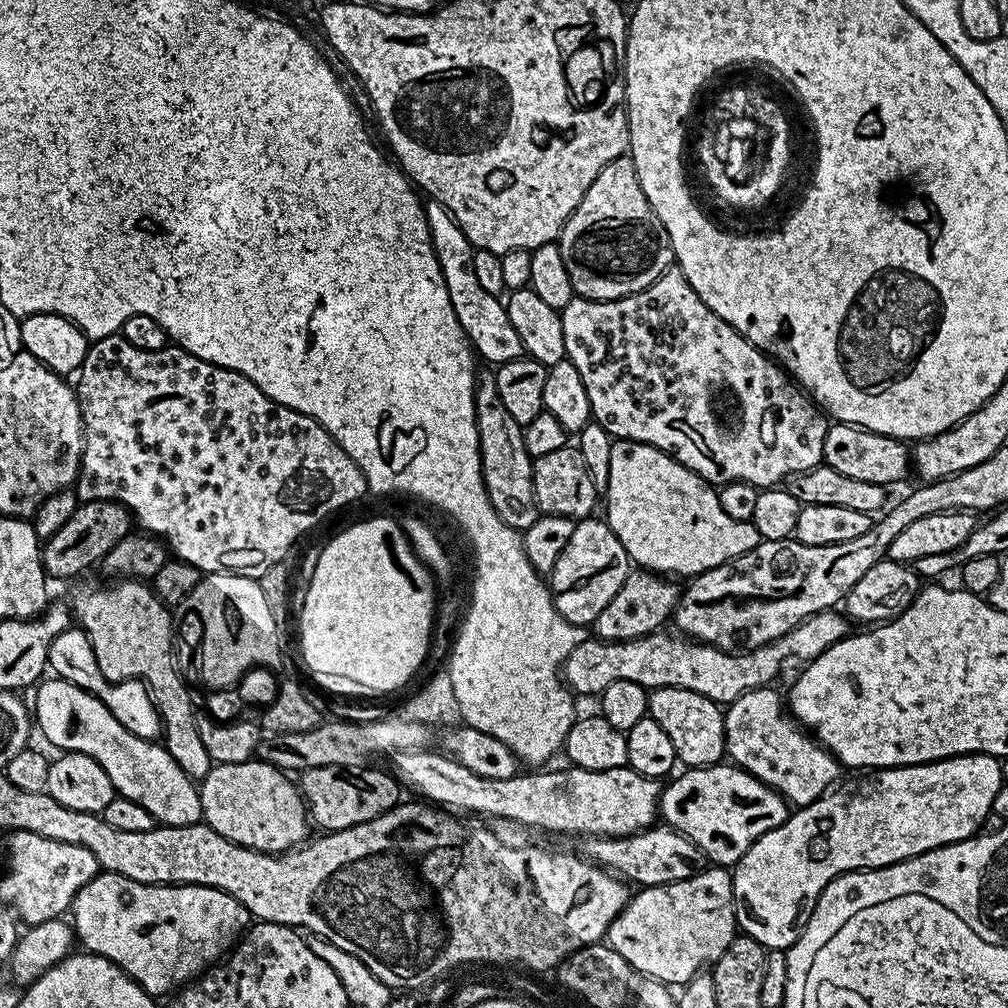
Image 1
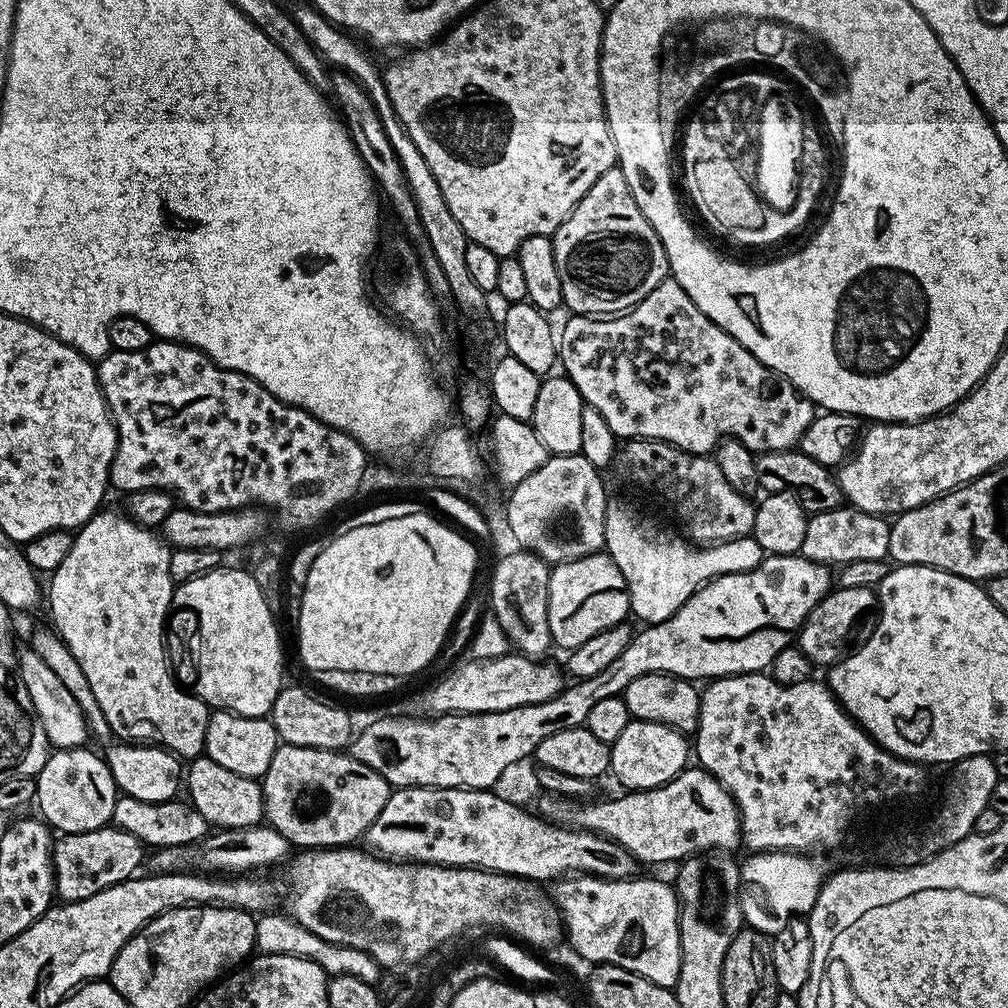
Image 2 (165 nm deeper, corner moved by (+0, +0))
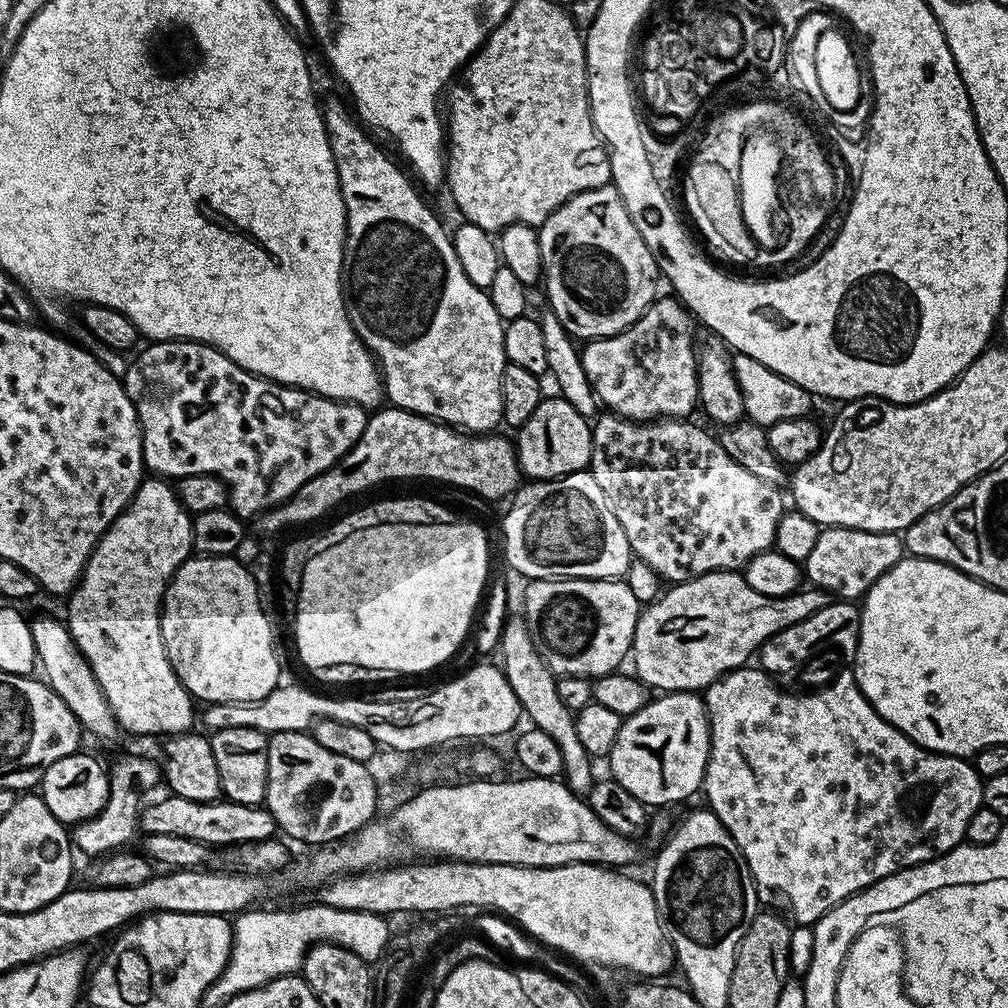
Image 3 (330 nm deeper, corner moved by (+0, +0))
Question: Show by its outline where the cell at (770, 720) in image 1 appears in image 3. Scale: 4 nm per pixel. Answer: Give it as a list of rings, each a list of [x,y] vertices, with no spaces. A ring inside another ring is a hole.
[[[743,666],[723,676],[718,676],[703,693],[704,708],[708,711],[708,729],[710,730],[710,750],[708,765],[704,771],[703,795],[708,795],[707,807],[726,826],[734,838],[738,850],[748,863],[748,869],[759,889],[761,901],[777,900],[788,904],[792,911],[791,919],[797,925],[815,925],[834,906],[856,892],[870,887],[874,882],[886,878],[903,868],[912,868],[916,864],[925,864],[935,856],[944,856],[951,848],[965,843],[966,826],[970,818],[981,808],[984,802],[984,780],[976,773],[975,763],[962,756],[947,756],[941,752],[932,752],[918,746],[902,730],[898,730],[886,718],[882,718],[870,706],[856,681],[855,671],[840,672],[825,688],[817,692],[783,692],[775,684],[773,677],[759,666]]]

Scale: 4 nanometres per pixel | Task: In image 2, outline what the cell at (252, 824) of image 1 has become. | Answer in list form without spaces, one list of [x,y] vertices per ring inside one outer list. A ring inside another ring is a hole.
[[[201,754],[191,761],[186,768],[187,799],[206,818],[209,825],[217,829],[254,828],[265,819],[264,789],[250,778],[242,778],[242,774],[234,774],[230,770],[222,770],[218,762],[214,762],[206,754]]]

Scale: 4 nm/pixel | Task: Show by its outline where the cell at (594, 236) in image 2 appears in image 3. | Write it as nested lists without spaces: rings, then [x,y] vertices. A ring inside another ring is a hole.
[[[614,186],[591,188],[588,192],[579,192],[578,195],[571,196],[571,198],[565,200],[563,206],[558,210],[554,210],[554,214],[550,214],[550,218],[546,218],[546,222],[540,225],[538,231],[540,233],[542,262],[544,263],[542,288],[548,291],[547,307],[558,318],[558,322],[562,322],[562,326],[567,330],[569,336],[575,338],[577,341],[587,342],[597,340],[599,336],[613,336],[622,330],[626,330],[651,306],[653,300],[657,299],[656,276],[658,280],[658,269],[656,267],[656,259],[652,257],[652,252],[646,246],[646,242],[642,242],[642,234],[638,234],[638,226],[634,226],[634,222],[626,210],[626,206]]]

